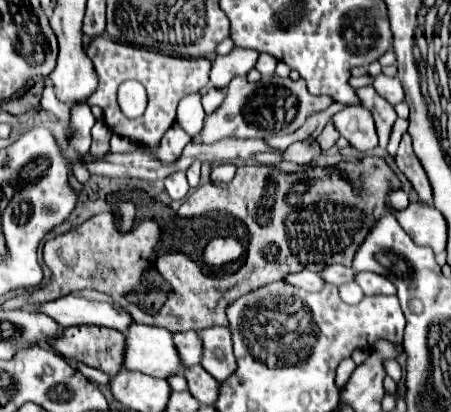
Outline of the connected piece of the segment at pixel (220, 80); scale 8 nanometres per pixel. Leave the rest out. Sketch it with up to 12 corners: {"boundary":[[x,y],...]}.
{"boundary":[[234,48],[212,60],[210,84],[226,88],[256,64],[256,50]]}

